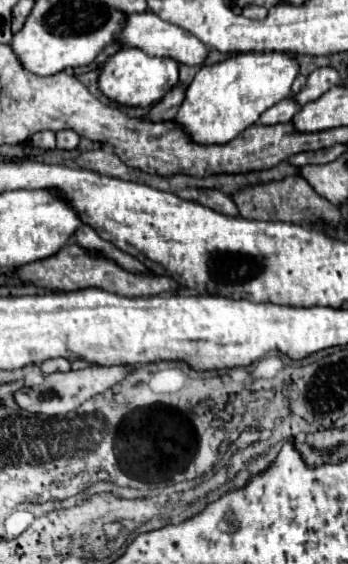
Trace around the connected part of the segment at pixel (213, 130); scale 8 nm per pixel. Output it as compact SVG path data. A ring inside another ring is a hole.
M237 53L225 61L203 65L193 77L191 85L185 89L185 99L173 117L173 121L181 121L185 129L189 129L189 137L193 141L201 141L201 145L223 145L245 131L249 125L257 123L259 115L273 107L277 101L283 101L291 95L291 83L299 73L299 65L287 53Z

